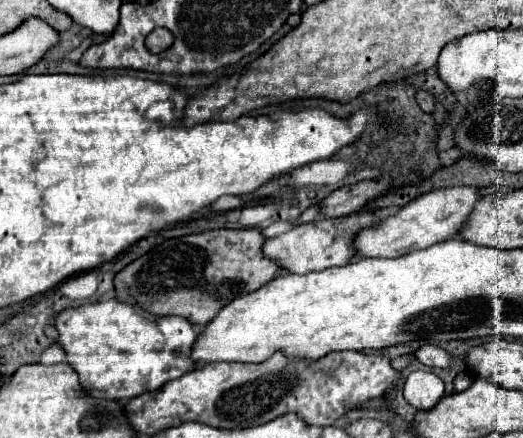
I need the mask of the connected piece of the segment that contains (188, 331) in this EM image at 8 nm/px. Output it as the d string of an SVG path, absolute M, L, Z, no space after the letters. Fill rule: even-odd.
M108 300L98 304L84 304L78 308L64 308L54 318L54 326L58 330L58 344L66 352L66 362L74 368L80 384L92 398L128 400L144 392L158 390L166 382L180 378L194 368L194 362L190 360L190 350L194 340L198 338L198 332L184 318L158 318L146 314L138 306L126 306L122 302Z

